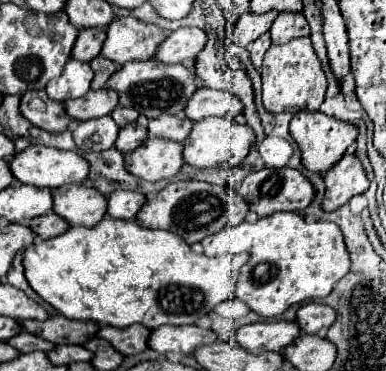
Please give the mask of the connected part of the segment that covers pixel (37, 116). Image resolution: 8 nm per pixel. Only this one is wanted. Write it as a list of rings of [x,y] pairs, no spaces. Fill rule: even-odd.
[[[28,91],[22,95],[22,101],[20,101],[20,111],[22,115],[36,127],[48,131],[48,133],[62,133],[66,131],[72,123],[76,123],[72,117],[68,117],[66,109],[64,109],[64,103],[58,103],[58,101],[52,101],[48,99],[46,91]],[[32,97],[40,97],[42,101],[46,101],[48,109],[46,111],[32,111],[28,107],[28,101]]]

